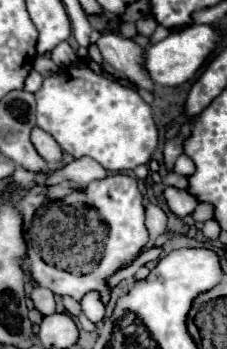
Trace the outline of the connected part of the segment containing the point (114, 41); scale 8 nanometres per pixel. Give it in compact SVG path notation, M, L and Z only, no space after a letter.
M118 34L100 36L98 48L104 56L104 62L110 64L116 72L124 74L130 82L138 84L140 88L154 92L152 82L148 82L148 74L140 70L140 54L144 54L146 48L136 44L132 38L122 38Z

